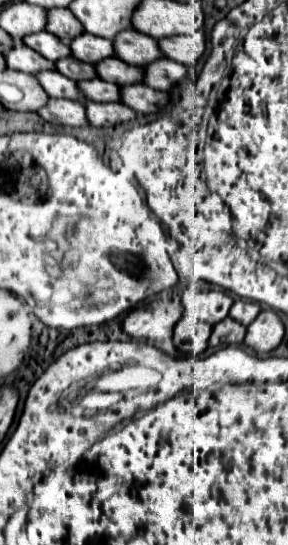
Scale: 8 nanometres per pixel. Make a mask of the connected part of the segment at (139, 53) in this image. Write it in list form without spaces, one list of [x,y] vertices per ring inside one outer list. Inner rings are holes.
[[[126,29],[122,35],[116,35],[114,47],[116,47],[118,59],[136,67],[146,67],[154,63],[156,59],[164,57],[158,41],[136,29]]]

